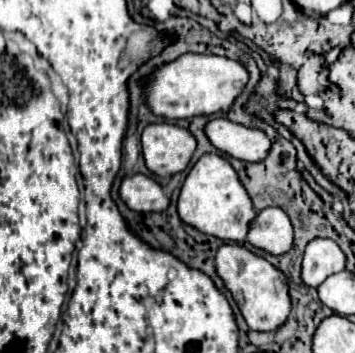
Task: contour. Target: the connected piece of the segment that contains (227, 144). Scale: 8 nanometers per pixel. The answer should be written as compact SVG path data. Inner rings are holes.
M214 118L208 122L206 136L218 150L244 162L262 162L272 146L262 130L230 122L228 118Z

